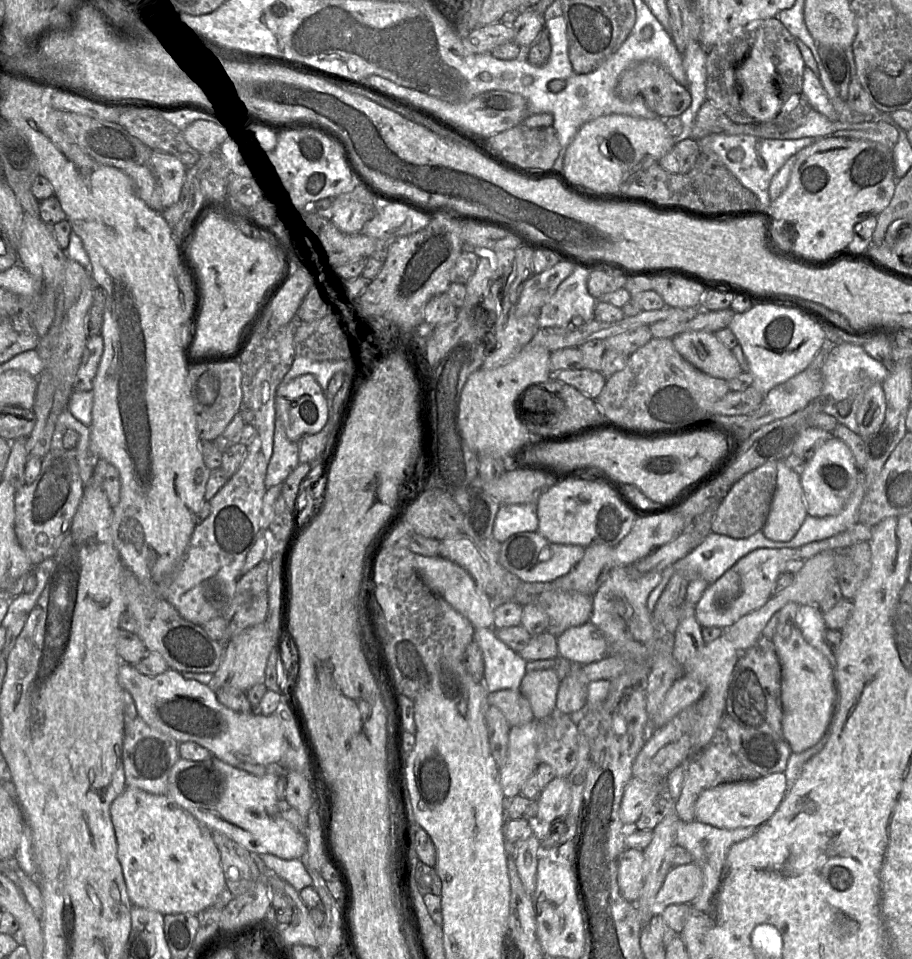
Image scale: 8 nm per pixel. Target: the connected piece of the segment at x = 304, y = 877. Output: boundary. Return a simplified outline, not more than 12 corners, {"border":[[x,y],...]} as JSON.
{"border":[[259,855],[296,890],[313,886],[300,859]]}

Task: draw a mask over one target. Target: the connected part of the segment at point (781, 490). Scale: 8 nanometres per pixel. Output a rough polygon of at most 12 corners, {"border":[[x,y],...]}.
{"border":[[778,460],[761,532],[788,542],[807,515],[800,475]]}

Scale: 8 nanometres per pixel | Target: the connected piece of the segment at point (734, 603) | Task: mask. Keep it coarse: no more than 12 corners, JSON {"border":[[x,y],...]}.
{"border":[[857,523],[799,548],[759,548],[711,583],[695,604],[702,627],[730,627],[774,594],[788,560],[872,537]]}

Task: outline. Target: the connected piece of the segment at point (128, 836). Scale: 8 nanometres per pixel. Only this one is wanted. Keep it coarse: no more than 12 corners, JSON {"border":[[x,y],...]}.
{"border":[[127,786],[110,815],[134,906],[196,915],[226,891],[212,830]]}

